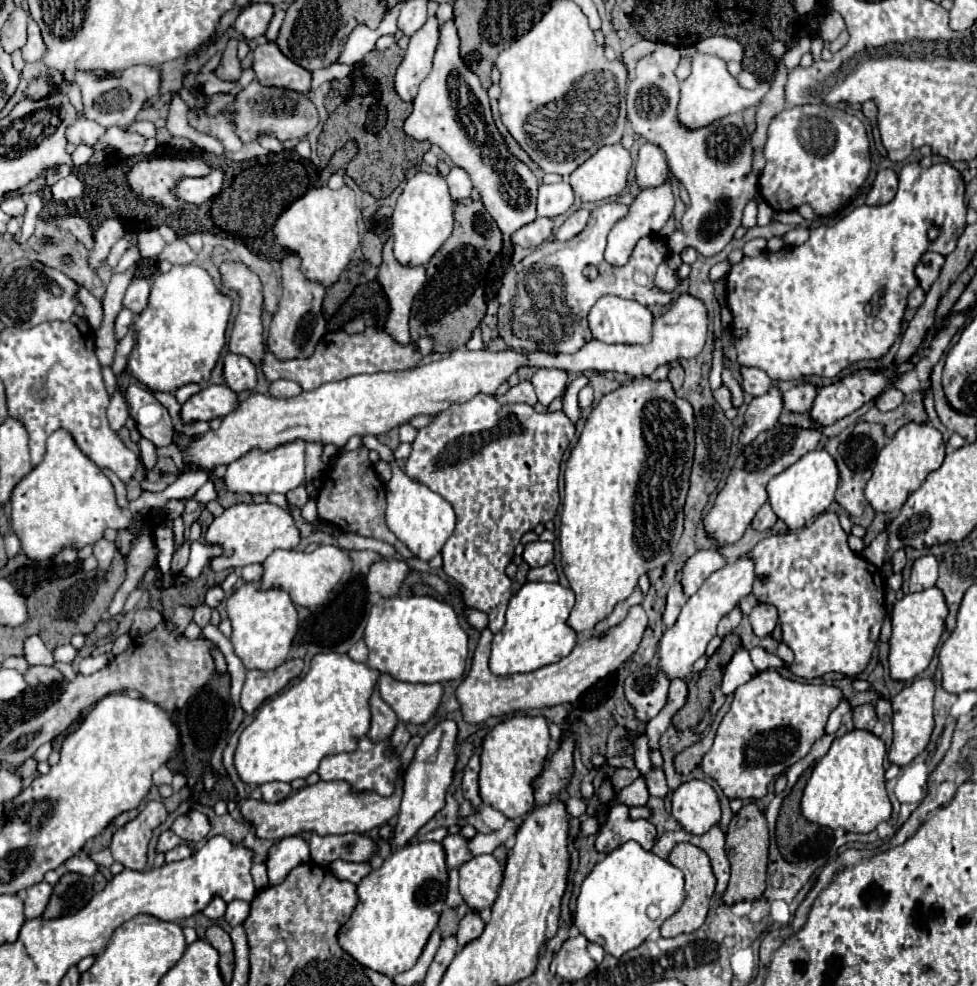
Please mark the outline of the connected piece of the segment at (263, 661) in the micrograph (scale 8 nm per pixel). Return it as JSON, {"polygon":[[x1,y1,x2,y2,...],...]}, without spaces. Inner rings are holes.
{"polygon":[[261,580,243,582,229,598,227,598,227,614,233,624,233,648,235,654,243,660,247,670,273,670,287,660,291,642,297,634,297,610,291,602,289,594,283,588,267,588,261,590]]}

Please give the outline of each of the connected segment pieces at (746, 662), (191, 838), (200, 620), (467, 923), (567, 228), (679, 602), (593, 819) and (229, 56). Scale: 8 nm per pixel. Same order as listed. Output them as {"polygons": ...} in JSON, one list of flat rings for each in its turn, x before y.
{"polygons":[[[739,648,731,662,727,664,725,672,723,672,723,684,721,684,721,692,725,696,733,694,737,690,737,686,749,682,753,676,757,674,757,668,753,666,751,658,749,658,749,652,745,648]],[[191,810,191,812,183,814,183,816,179,816,173,822,171,830,177,836,181,836,185,842,199,842,199,840,203,840,209,834,211,824,209,824,209,818,203,812]],[[199,604,199,606,195,608,195,616,193,616,193,620,203,628,203,626,209,622,209,618,211,618,211,610,213,610,213,608,209,608,207,604]],[[473,910,467,912,459,922,459,932,457,932,459,946,465,946,467,942,475,940,483,932,483,928,485,928,485,924,483,924,479,912,473,912]],[[577,210,577,212,573,212,573,214,563,222,563,226,557,230,555,238,561,240,561,242,575,238,575,236,585,228,587,220,589,220,589,210]],[[675,582,667,594,667,606,665,606,665,614,663,614,665,626,673,626,673,622,677,620,685,602,687,602,687,596,683,594,681,582]],[[593,814,593,816,585,816,583,818,583,826,581,826,581,836,589,836,589,834,597,834,597,828,599,826,599,820,597,820,597,816]],[[237,38,229,40,229,44,223,52,221,64,215,70,215,74,223,80,239,80,239,76,241,76,241,60,237,58,237,44,239,44]]]}

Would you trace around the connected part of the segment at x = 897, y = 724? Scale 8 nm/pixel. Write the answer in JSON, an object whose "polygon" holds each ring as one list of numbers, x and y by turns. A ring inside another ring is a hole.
{"polygon":[[917,678,911,686,903,688,897,696,893,696,889,702,893,706,893,744,889,750,889,762,897,766,907,766,913,762,917,754,921,754,929,742,929,736,933,732,933,692,935,684,929,678]]}

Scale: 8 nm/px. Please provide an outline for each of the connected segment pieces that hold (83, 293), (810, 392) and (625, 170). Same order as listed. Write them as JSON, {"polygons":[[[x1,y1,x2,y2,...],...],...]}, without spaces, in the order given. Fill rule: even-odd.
{"polygons":[[[79,286,79,302,85,306,87,324,91,326,91,330,97,330,101,326,101,320,103,320,101,302,85,286]],[[811,382,793,386,787,392,783,392,785,408,791,412,807,412,813,406,815,396,817,396,817,386]],[[621,144,603,146,571,174,571,188,583,202,615,198,627,186,631,164,631,154]]]}

